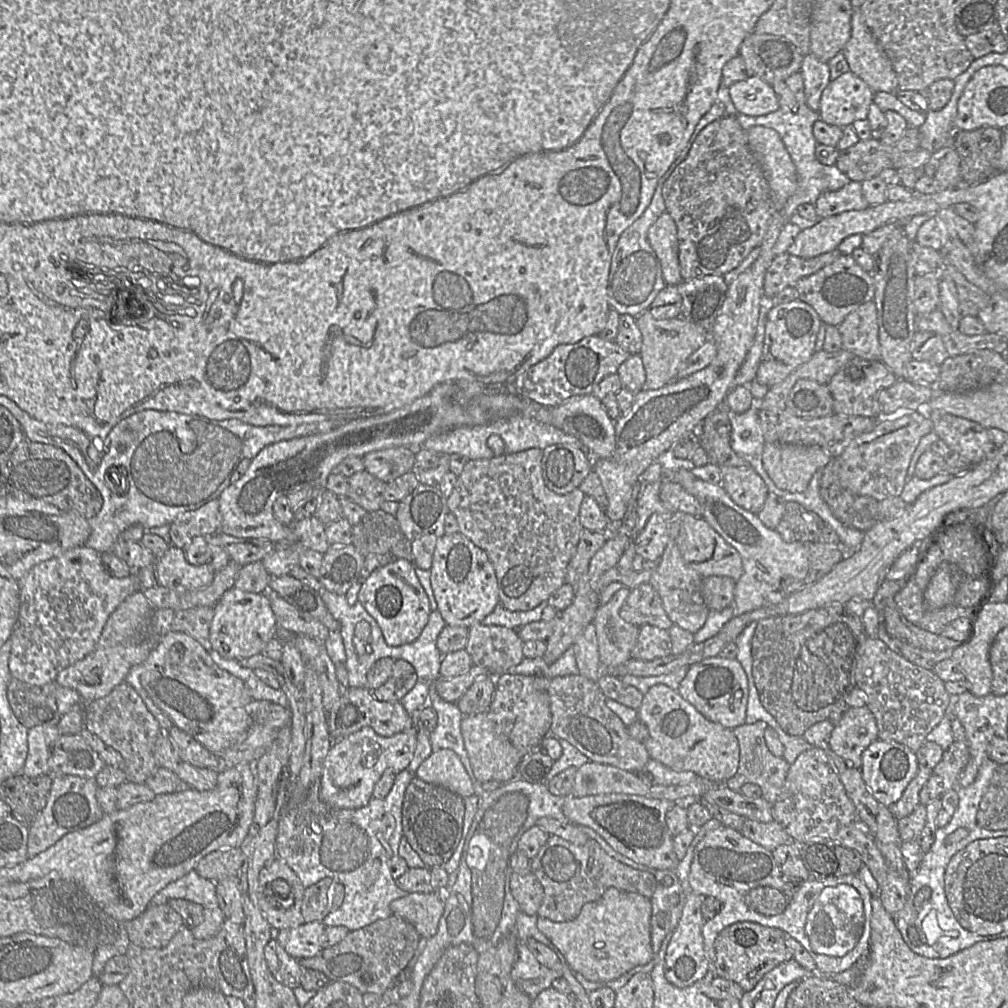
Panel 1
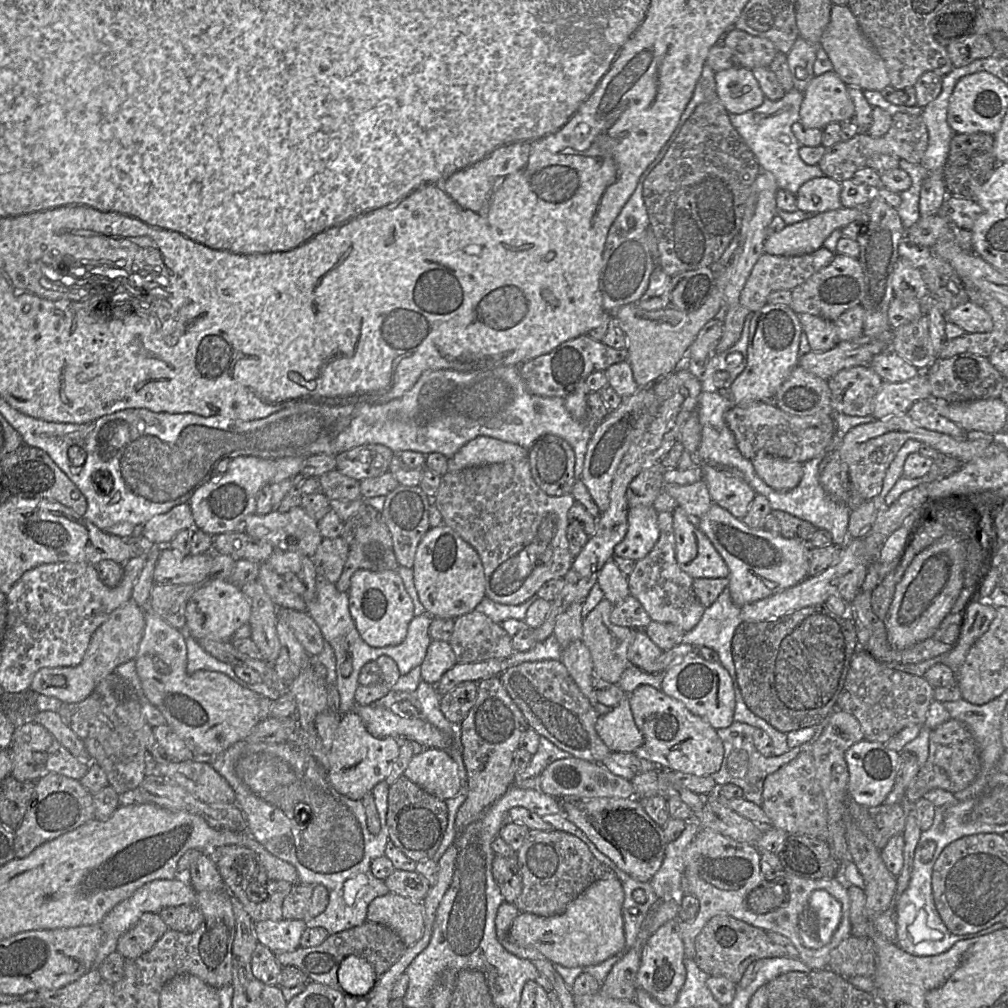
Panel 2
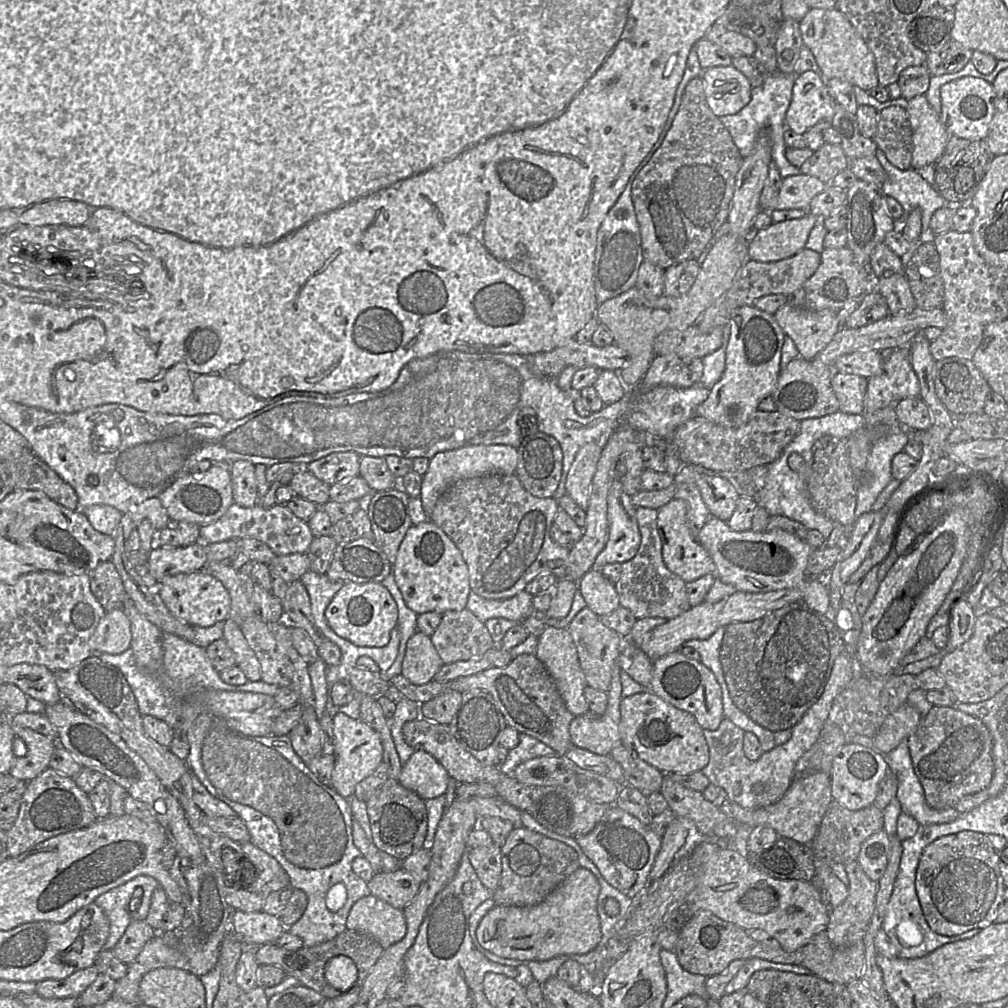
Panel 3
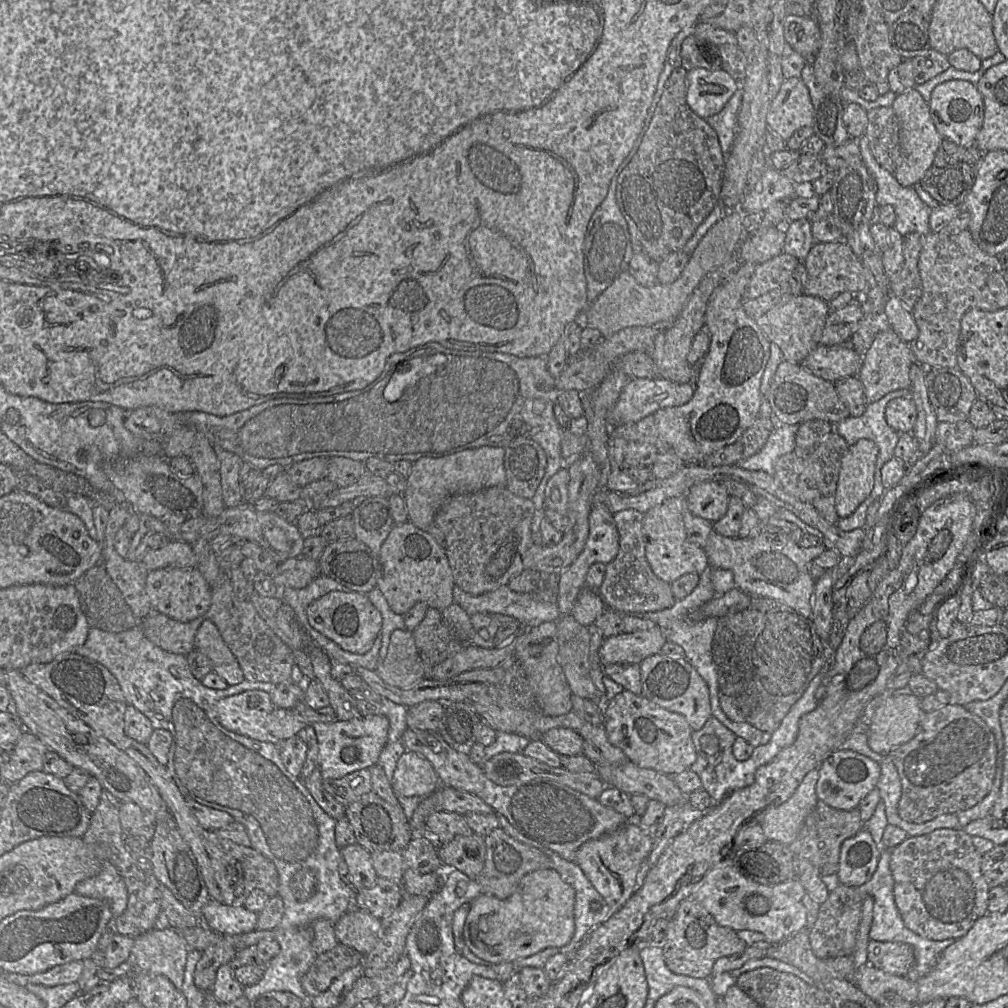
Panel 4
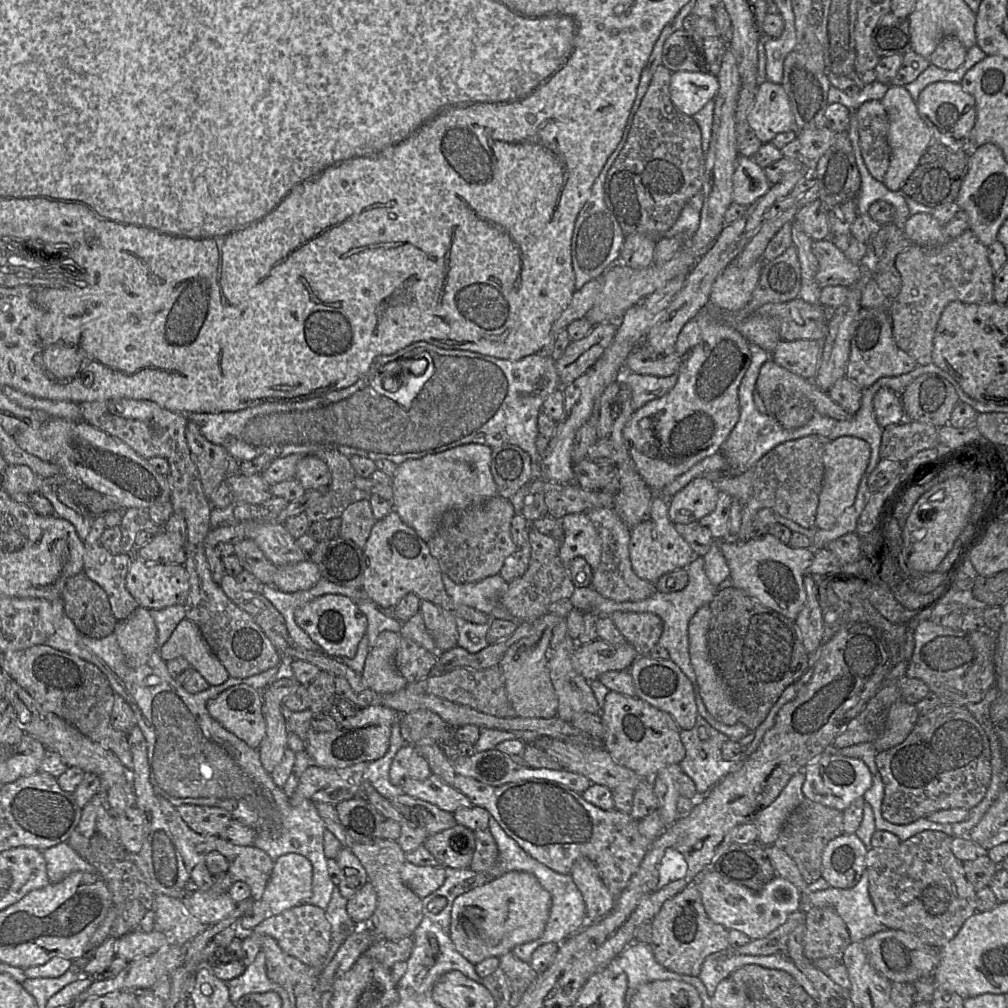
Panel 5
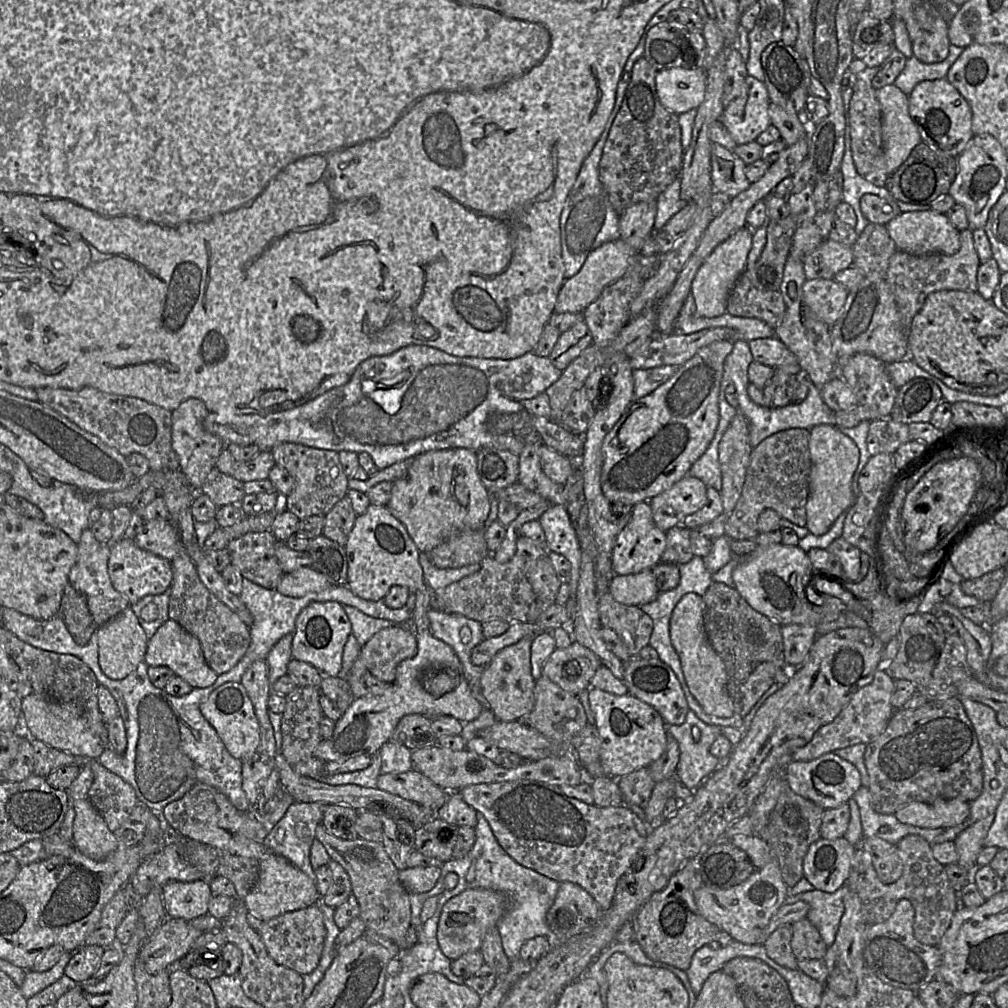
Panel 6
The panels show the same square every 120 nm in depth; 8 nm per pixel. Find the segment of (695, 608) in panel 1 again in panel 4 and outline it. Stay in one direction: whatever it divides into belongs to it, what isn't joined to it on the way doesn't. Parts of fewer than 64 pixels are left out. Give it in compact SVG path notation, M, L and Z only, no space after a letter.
M626 509L613 514L613 519L619 535L619 551L614 560L607 564L603 582L597 590L607 608L621 614L631 614L672 607L677 599L670 583L654 574L645 556L644 513Z

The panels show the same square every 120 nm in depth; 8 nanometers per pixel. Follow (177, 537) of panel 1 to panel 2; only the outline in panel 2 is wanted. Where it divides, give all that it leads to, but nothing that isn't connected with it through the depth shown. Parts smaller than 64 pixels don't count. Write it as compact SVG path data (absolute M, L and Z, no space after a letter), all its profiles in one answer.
M181 504L152 517L139 527L138 533L156 545L168 546L179 532L193 529L195 527L191 509L188 504Z

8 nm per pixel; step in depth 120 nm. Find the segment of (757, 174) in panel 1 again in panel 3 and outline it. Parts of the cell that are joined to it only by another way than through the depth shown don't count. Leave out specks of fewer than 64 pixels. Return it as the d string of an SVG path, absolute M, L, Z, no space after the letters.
M691 79L663 141L649 160L642 167L637 167L629 178L644 261L665 270L682 261L698 259L706 251L718 229L727 221L736 175L743 158L730 133L707 104L702 79Z

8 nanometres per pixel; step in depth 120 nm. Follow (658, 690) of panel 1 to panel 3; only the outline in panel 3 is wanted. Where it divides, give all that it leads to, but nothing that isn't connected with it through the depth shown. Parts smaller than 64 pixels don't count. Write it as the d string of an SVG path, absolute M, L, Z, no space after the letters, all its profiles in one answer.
M650 690L625 697L620 703L619 733L626 749L664 774L690 774L709 762L709 746L695 717L664 701Z

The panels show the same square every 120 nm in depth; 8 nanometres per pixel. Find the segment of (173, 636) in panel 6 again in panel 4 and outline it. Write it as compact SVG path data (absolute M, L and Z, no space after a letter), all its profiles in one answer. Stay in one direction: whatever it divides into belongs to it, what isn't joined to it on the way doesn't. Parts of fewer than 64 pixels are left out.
M210 620L202 621L195 636L194 648L209 658L213 672L229 686L245 681L236 657L223 640L217 626Z

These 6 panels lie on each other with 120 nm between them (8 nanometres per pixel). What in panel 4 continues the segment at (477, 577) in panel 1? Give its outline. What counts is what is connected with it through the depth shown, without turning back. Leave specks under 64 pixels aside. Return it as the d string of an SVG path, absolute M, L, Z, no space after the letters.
M409 521L395 524L381 546L378 561L376 587L394 613L404 615L418 602L438 610L454 603L453 588L456 584L448 558L428 531L417 528Z

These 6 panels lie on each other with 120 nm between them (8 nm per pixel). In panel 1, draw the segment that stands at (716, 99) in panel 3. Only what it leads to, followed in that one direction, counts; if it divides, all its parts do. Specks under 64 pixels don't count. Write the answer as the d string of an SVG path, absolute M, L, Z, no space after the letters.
M750 76L728 87L730 98L739 114L761 116L780 108L772 85Z

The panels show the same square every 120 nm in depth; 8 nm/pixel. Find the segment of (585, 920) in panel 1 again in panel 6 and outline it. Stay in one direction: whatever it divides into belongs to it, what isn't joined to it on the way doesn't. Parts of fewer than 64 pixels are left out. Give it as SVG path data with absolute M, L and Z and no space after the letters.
M470 889L448 900L441 911L437 928L437 941L443 954L455 960L468 952L479 951L484 936L490 929L496 928L499 920L511 909L509 897L501 892L489 889Z

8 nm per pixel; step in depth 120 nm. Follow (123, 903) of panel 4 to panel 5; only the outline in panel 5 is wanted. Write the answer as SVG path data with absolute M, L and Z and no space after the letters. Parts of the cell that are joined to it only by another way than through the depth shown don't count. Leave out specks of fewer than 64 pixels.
M61 843L42 851L50 883L62 880L72 872L99 874L97 867L83 859L67 843Z

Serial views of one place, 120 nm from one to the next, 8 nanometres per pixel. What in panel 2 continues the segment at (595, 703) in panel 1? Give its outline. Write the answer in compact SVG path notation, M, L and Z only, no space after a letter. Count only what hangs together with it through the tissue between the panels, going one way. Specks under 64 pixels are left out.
M542 660L524 662L517 666L509 667L498 678L512 701L520 709L529 728L548 739L559 749L568 752L574 758L587 760L592 763L602 763L612 752L601 740L595 729L595 724L600 714L596 711L590 700L583 695L566 667L560 661Z

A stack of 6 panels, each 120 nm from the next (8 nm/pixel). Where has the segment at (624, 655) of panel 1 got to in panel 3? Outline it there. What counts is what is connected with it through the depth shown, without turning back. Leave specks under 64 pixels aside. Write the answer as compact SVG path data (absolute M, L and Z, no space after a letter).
M587 607L576 614L567 629L576 646L587 686L607 692L610 688L613 668L619 664L622 648L628 638L623 638L614 630L606 627L601 622L600 616Z

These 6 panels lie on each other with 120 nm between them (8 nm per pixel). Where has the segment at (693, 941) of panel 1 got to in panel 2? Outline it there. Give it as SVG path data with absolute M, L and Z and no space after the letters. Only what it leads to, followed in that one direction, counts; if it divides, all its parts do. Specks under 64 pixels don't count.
M677 918L671 919L649 937L643 949L636 977L637 988L646 991L665 1006L670 1006L676 1001L686 980L684 965L686 956L680 935L680 923Z

